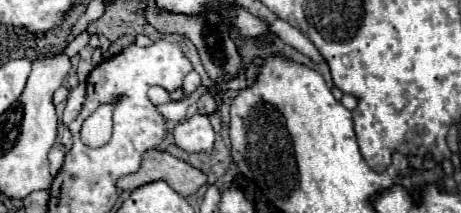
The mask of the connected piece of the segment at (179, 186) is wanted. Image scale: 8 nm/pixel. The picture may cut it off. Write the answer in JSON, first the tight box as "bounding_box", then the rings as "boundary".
{"bounding_box":[116,150,206,196],"boundary":[[[148,150],[142,154],[142,166],[138,168],[138,172],[118,178],[116,186],[120,190],[132,192],[154,180],[164,180],[174,192],[182,196],[190,196],[206,182],[206,174],[170,156],[168,152]]]}

